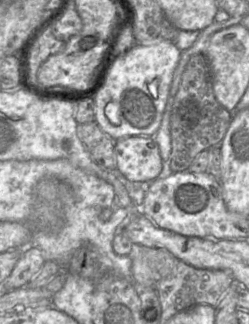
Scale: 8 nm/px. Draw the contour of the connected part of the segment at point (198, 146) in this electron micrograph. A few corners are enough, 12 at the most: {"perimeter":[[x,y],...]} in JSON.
{"perimeter":[[205,54],[169,97],[172,172],[220,145],[233,115]]}

